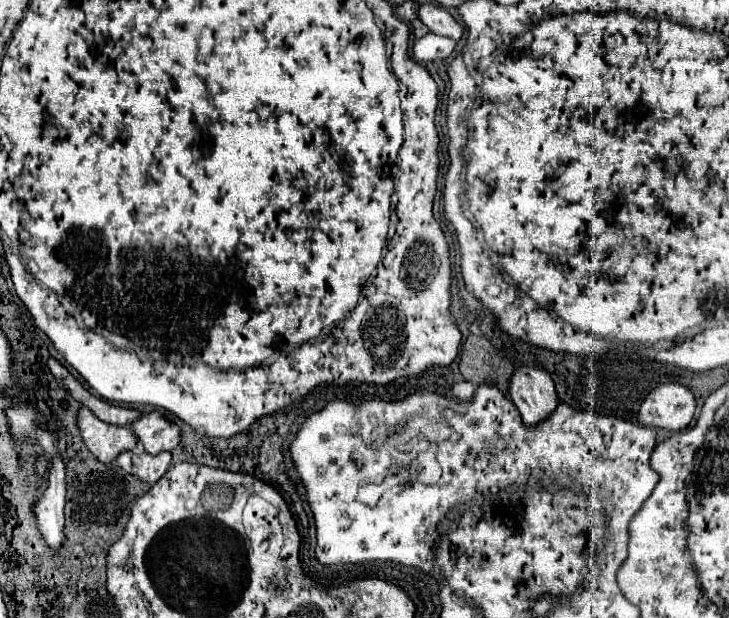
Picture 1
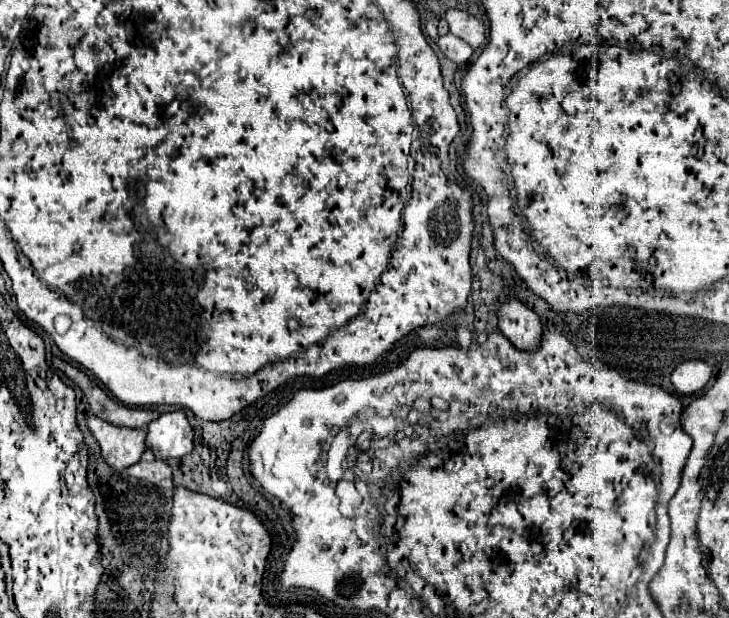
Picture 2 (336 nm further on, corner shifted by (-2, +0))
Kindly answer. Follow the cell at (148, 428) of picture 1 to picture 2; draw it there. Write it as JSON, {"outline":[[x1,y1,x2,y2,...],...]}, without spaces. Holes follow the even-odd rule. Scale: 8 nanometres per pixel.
{"outline":[[182,410,166,412,148,424,146,448,152,450,156,458,182,458,192,452,192,442,194,432]]}

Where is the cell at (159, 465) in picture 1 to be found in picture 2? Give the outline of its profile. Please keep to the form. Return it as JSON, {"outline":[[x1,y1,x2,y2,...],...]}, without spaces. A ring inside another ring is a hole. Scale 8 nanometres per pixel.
{"outline":[[140,460,128,468,128,474,138,480,146,480,158,488,170,488,170,490,174,488,172,468,164,460,152,460,152,462]]}

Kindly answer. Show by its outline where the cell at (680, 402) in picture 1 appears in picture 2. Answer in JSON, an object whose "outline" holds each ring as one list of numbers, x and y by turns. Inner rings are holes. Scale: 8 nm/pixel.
{"outline":[[690,360,690,362,680,364,672,372,670,382,672,382,676,394,690,396,694,392,700,392,708,384,710,376,712,376,712,368,706,362,702,362,702,360]]}

